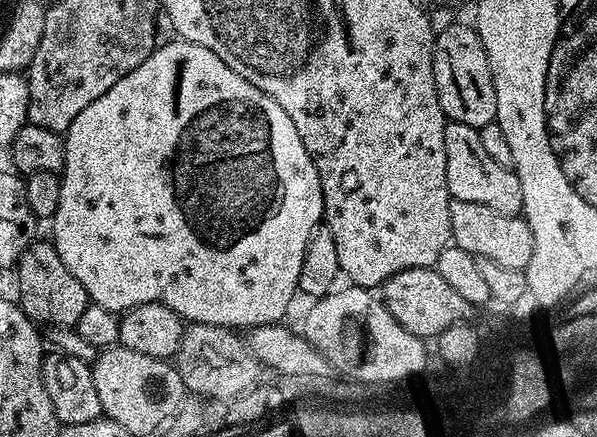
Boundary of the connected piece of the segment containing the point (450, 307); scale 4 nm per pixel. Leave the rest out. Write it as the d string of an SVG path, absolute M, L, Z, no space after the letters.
M431 267L406 269L402 273L396 273L382 284L382 298L402 329L425 341L469 318L470 304L466 297L461 297L451 285L442 281L439 273Z

